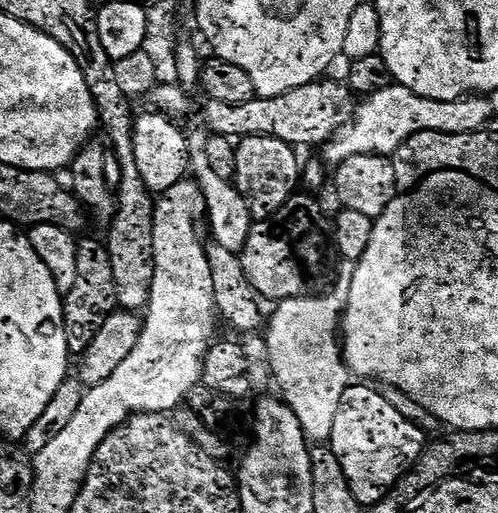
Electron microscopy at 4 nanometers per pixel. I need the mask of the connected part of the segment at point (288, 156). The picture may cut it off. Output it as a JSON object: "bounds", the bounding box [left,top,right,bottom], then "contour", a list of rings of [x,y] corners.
{"bounds":[236,136,302,221],"contour":[[[246,136],[236,145],[236,189],[242,194],[246,206],[250,210],[253,221],[269,220],[286,202],[297,195],[302,184],[302,160],[296,157],[297,149],[291,144],[282,142],[277,136]]]}

